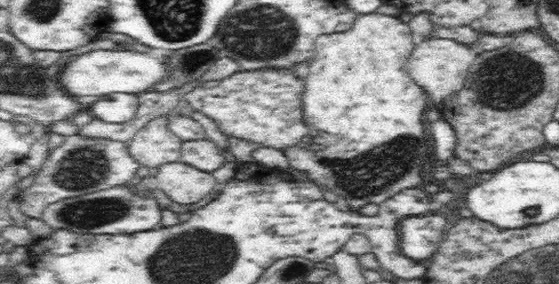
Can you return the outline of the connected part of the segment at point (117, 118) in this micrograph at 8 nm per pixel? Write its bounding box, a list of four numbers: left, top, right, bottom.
[87,93,139,123]

